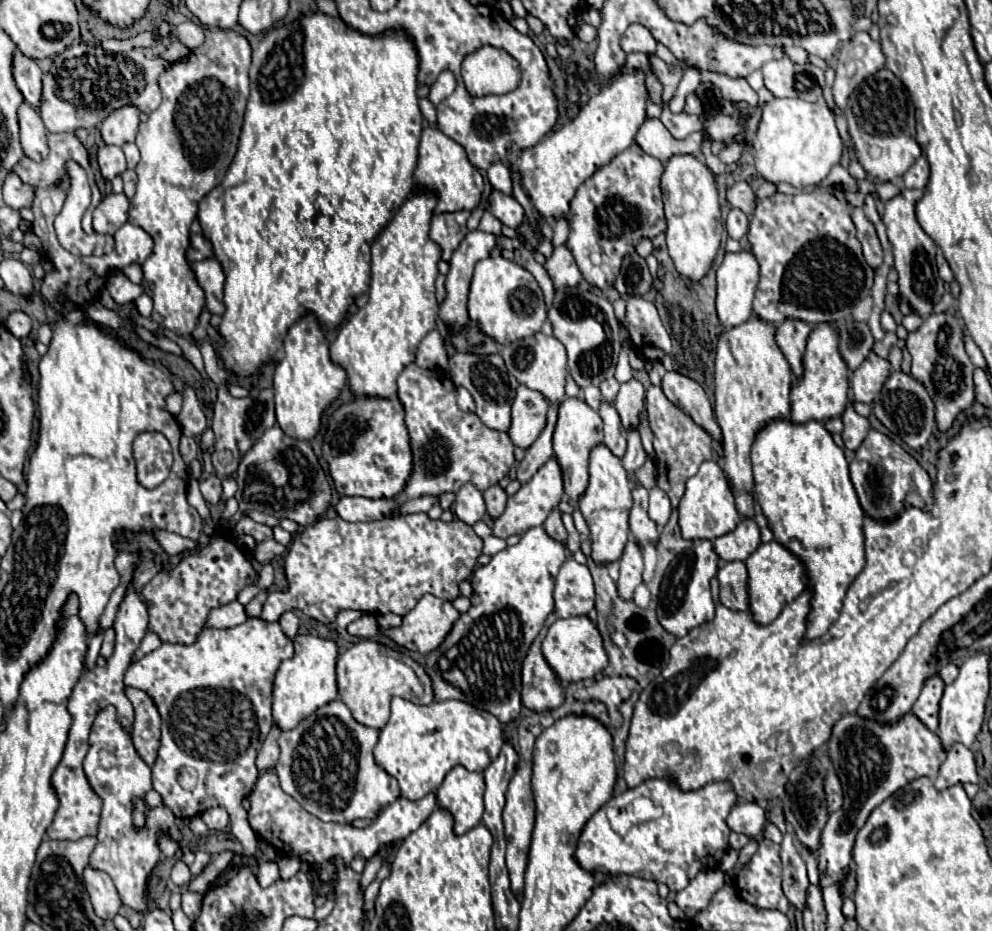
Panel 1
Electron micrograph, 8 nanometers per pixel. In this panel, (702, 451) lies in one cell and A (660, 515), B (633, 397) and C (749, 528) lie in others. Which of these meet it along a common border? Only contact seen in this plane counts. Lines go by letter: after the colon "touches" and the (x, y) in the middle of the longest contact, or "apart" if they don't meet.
A: touches (666, 495)
B: touches (644, 401)
C: apart

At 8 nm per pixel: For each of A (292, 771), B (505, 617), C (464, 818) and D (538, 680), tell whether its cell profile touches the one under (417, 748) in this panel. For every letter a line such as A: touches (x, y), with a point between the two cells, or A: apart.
A: touches (382, 767)
B: touches (473, 706)
C: touches (452, 768)
D: apart

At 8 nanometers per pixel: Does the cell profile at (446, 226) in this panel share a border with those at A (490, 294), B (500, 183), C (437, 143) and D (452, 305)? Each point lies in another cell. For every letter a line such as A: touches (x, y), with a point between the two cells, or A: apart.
A: apart
B: apart
C: touches (452, 212)
D: touches (458, 246)

